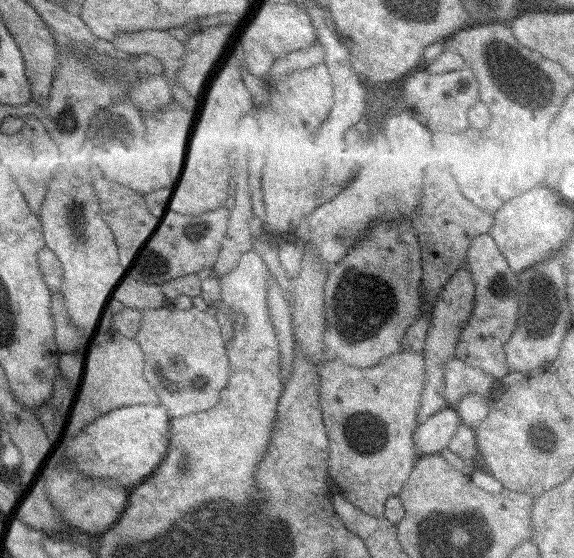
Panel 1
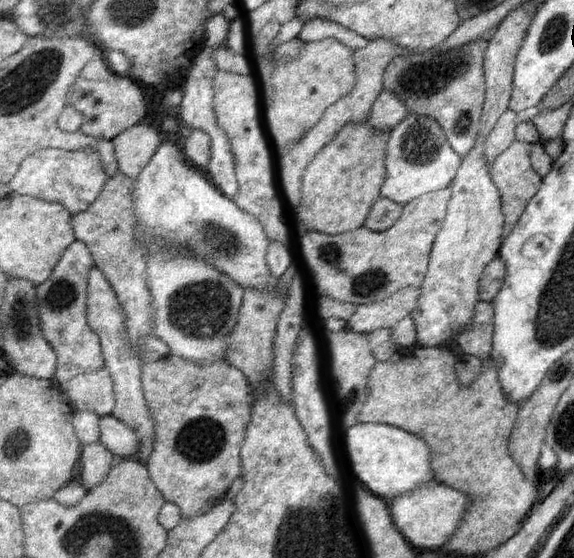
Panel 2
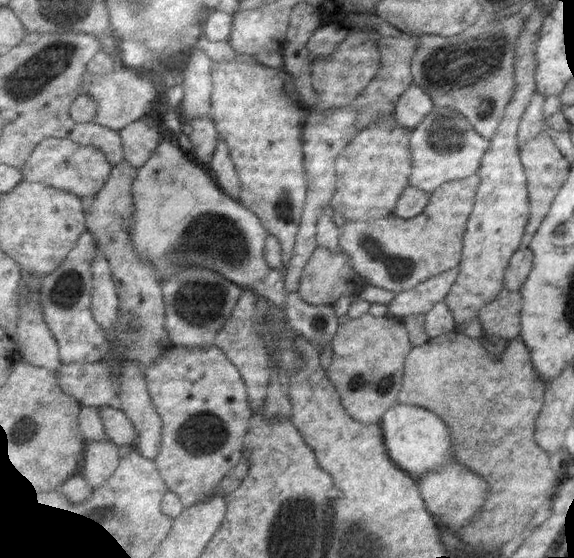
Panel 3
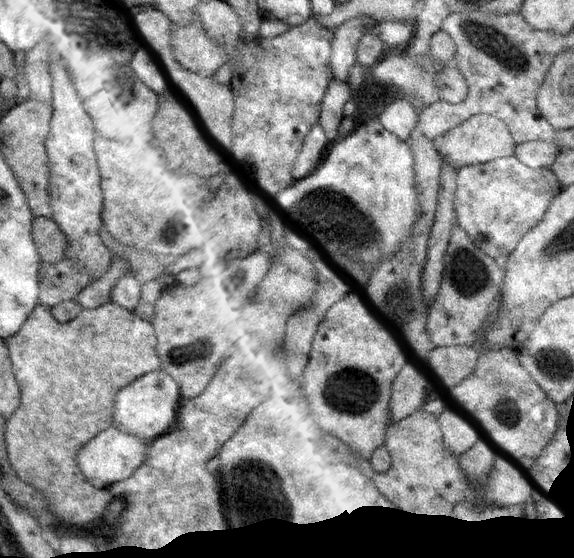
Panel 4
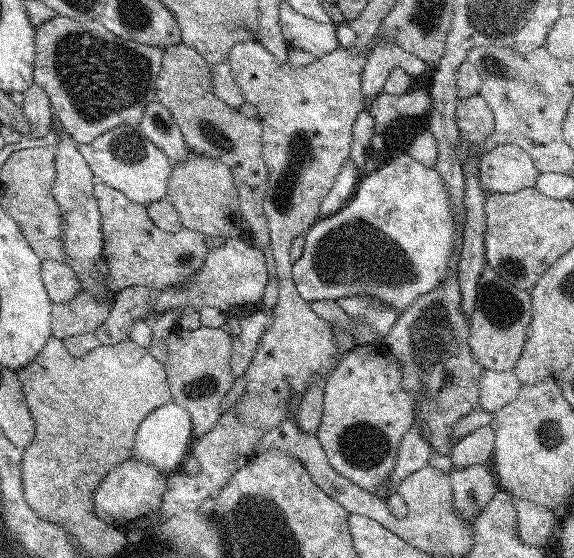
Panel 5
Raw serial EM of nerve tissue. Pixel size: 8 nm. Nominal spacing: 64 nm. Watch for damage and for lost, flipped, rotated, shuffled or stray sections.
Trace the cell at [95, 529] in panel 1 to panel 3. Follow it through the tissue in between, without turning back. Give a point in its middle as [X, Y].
[452, 495]

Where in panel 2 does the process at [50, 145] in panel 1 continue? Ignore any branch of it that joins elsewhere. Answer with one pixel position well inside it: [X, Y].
[503, 135]

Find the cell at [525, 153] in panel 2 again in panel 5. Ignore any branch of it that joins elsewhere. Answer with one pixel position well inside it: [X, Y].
[26, 187]

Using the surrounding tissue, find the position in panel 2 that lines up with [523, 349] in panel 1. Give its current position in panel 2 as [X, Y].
[39, 356]

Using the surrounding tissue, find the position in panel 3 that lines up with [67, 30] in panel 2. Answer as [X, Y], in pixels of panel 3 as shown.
[74, 20]

